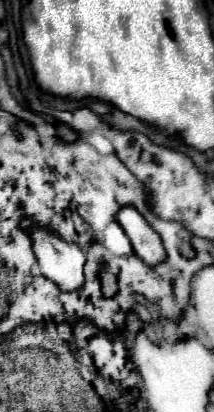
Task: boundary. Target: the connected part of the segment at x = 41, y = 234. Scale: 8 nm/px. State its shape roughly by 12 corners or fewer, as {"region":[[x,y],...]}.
{"region":[[20,218],[42,276],[78,290],[82,248]]}

